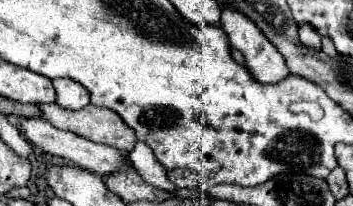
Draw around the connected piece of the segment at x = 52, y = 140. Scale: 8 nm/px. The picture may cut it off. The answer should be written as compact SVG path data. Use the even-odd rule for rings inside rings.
M23 118L23 122L21 122L21 130L23 130L25 138L27 138L33 146L41 148L41 150L47 152L47 154L65 158L65 160L69 160L69 162L73 162L73 164L77 164L77 166L81 166L81 168L93 172L93 174L109 176L109 174L113 174L113 172L121 172L121 170L125 170L125 168L129 166L129 160L123 156L121 150L111 148L111 146L107 146L107 144L95 144L95 142L85 140L85 138L73 134L73 132L59 130L59 128L51 126L45 118Z

